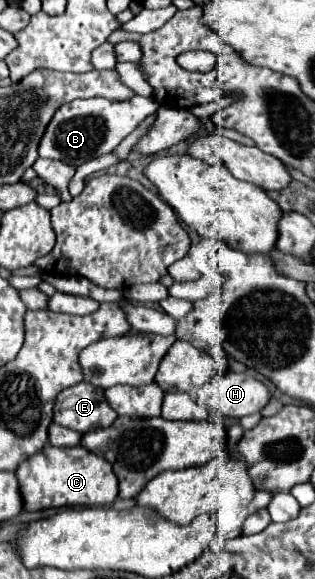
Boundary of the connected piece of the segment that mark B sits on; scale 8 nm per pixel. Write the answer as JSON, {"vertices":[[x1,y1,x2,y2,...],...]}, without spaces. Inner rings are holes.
{"vertices":[[134,95,126,101,110,101,104,97,90,97,90,99,74,99,70,103,64,103,48,123,40,145,38,155,44,159,56,159,62,163,68,163,72,167,78,167,86,163,88,159,100,157,110,153,126,135,130,135,148,115,154,115,154,111,160,105,152,97,140,97]]}

